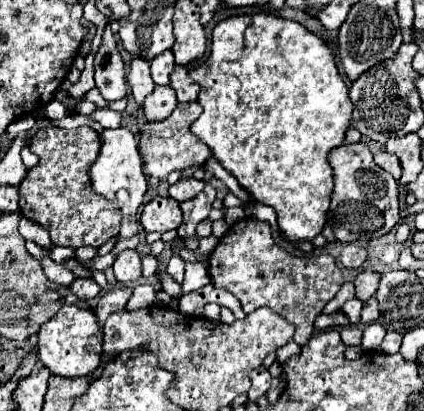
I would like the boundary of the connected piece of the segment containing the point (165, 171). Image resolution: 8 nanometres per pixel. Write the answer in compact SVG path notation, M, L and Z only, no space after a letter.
M196 101L178 103L166 121L146 121L140 129L140 155L142 155L142 169L150 179L166 179L172 171L184 171L196 164L204 164L212 157L212 149L190 133L190 125L198 119L202 107Z

